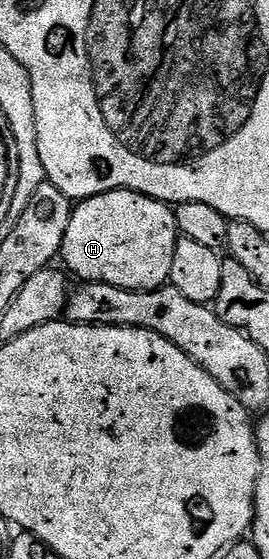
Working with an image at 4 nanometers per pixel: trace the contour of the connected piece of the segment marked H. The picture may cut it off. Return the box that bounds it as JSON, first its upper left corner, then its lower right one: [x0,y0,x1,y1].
[61,189,180,289]

